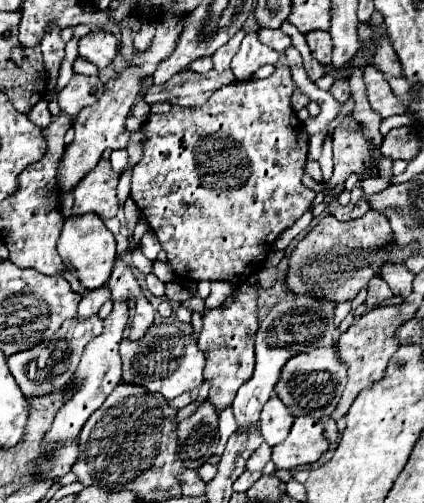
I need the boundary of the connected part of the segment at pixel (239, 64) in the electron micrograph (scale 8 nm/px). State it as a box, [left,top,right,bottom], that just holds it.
[232,34,280,80]

